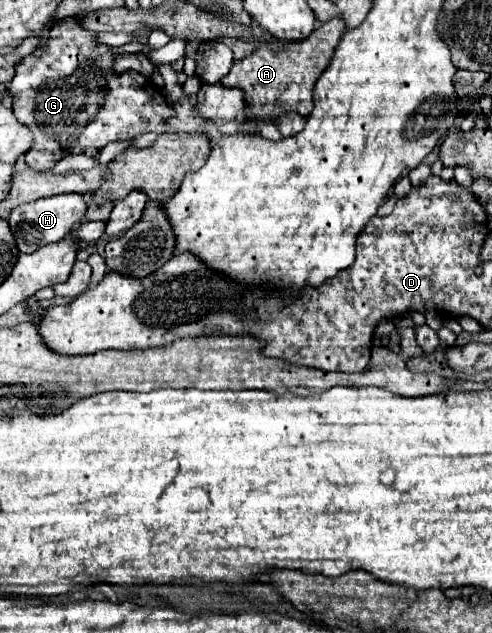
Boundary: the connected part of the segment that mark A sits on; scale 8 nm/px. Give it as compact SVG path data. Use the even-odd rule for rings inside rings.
M336 16L320 24L320 28L314 30L308 38L284 42L282 52L274 52L270 44L266 46L258 44L252 54L232 64L230 72L220 80L220 84L242 88L246 104L252 106L256 118L274 120L280 112L298 112L302 116L308 116L312 112L314 84L328 66L334 48L342 36L342 30L344 30L344 20L342 16Z

